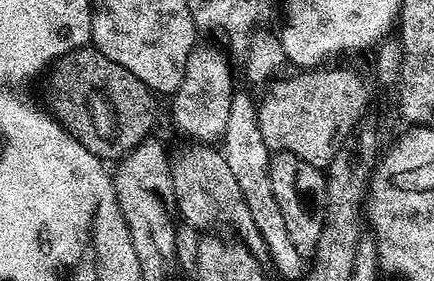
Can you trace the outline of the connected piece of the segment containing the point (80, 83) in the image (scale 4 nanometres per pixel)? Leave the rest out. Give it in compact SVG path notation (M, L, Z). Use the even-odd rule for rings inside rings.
M90 45L57 60L51 74L48 106L52 115L102 161L120 161L150 138L158 100L131 69L123 69Z

